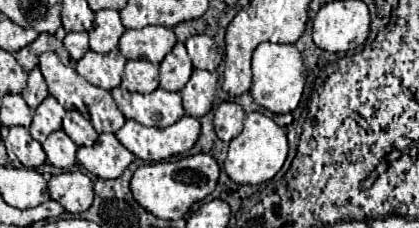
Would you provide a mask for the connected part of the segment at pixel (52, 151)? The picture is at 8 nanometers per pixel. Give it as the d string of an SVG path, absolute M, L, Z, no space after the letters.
M64 131L50 133L42 147L48 155L48 163L52 163L54 167L70 169L72 165L76 165L76 143Z

